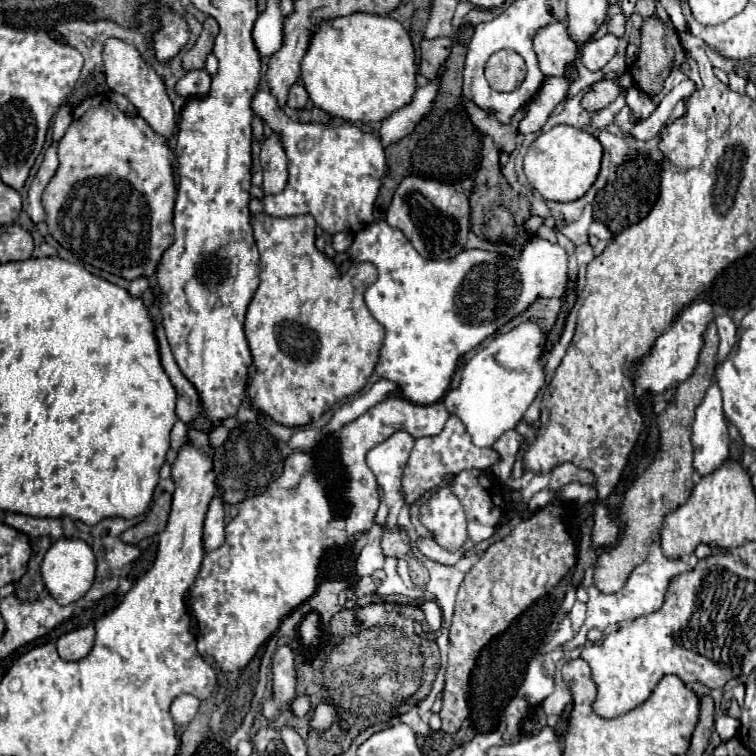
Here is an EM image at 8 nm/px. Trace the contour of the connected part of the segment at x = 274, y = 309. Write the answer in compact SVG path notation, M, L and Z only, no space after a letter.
M259 214L259 218L251 220L251 226L255 232L255 240L259 244L260 274L259 288L247 308L247 320L244 322L245 336L249 342L251 354L253 354L253 362L257 366L257 376L253 378L247 392L251 398L251 404L255 408L259 408L261 412L269 414L275 422L279 422L283 426L305 426L313 420L319 420L335 402L359 392L367 384L367 380L379 360L379 348L383 344L383 326L371 316L371 312L363 300L365 290L377 280L377 268L371 262L353 262L353 264L349 264L345 274L339 274L339 266L325 252L317 250L317 246L315 246L315 220L309 214L299 214L299 216L289 216L289 218L275 218L269 214Z

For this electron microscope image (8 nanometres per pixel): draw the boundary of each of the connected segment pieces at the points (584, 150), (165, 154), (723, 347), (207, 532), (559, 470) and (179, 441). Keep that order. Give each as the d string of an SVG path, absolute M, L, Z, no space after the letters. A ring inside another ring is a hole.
M561 124L551 128L549 132L539 134L529 144L529 150L525 154L525 174L529 184L545 200L571 202L581 198L597 180L597 174L601 170L601 158L603 146L593 134L585 132L583 128Z
M91 96L87 98L81 106L75 108L73 112L73 122L67 128L65 136L59 142L59 168L57 174L53 176L53 180L47 184L45 192L43 192L43 208L47 212L47 226L49 226L49 234L63 246L67 248L73 256L77 256L79 260L83 260L85 264L91 264L95 268L107 270L111 274L123 276L127 280L135 280L137 276L153 276L155 268L159 264L159 258L163 256L163 252L171 246L173 240L173 204L175 204L175 178L173 178L173 150L169 148L167 140L157 134L141 116L127 116L123 114L111 100L107 100L105 96ZM133 224L143 224L143 228L133 228Z
M721 314L715 318L715 324L719 328L719 338L721 338L721 344L719 344L719 354L717 354L717 360L723 360L723 356L727 356L727 352L733 348L735 344L735 324L731 320L731 316L727 314Z
M217 494L207 510L205 516L205 528L203 528L203 548L205 552L211 552L219 548L225 540L225 510L223 510L223 500Z
M565 462L565 464L559 464L559 466L553 470L549 488L561 488L561 486L565 486L565 484L569 484L569 482L581 482L581 484L591 484L591 486L593 486L593 484L595 484L595 476L593 476L591 472L575 466L575 464Z
M177 422L173 426L171 432L171 448L173 450L181 450L185 444L189 444L189 436L187 436L187 426L183 422Z

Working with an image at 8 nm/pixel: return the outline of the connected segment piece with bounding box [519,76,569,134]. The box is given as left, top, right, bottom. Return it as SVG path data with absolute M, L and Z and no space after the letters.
M567 76L545 78L539 92L529 102L529 110L527 110L525 118L519 122L519 132L531 134L535 130L541 130L543 124L547 122L549 114L555 110L555 106L567 96L567 90L569 90Z

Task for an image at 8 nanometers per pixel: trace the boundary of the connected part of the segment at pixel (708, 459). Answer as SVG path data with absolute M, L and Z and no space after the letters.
M715 382L707 390L703 402L697 406L691 442L695 448L693 468L701 476L717 470L729 456L727 422L721 408L721 392Z

